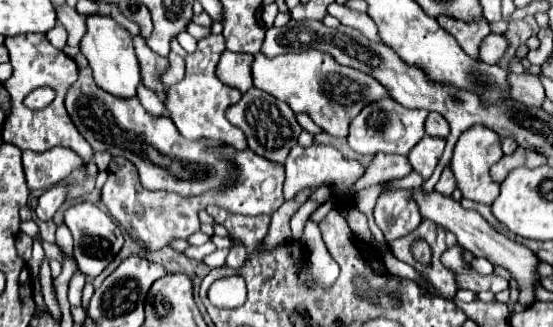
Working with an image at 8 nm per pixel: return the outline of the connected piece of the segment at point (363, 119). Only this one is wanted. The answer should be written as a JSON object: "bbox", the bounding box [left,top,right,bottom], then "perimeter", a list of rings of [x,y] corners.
{"bbox":[348,100,428,154],"perimeter":[[[380,100],[370,106],[366,106],[352,122],[350,122],[350,134],[348,144],[358,154],[370,154],[376,152],[390,152],[390,154],[408,154],[414,144],[424,136],[424,120],[428,112],[426,110],[410,110],[398,104],[396,100]]]}

